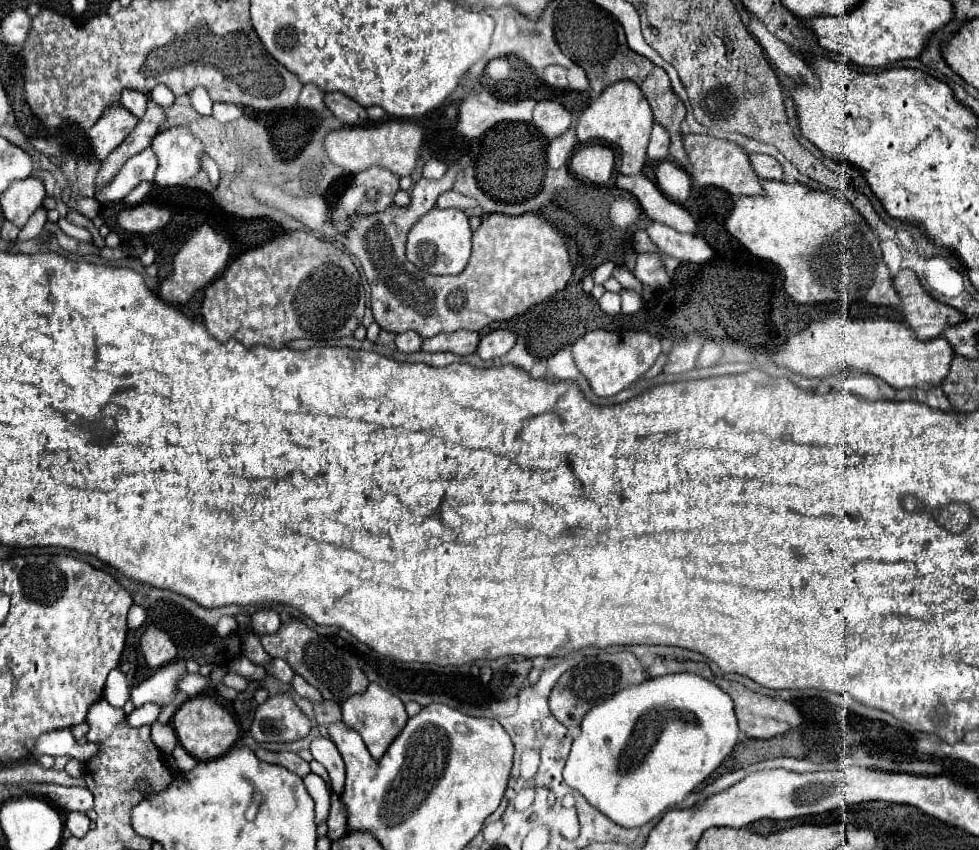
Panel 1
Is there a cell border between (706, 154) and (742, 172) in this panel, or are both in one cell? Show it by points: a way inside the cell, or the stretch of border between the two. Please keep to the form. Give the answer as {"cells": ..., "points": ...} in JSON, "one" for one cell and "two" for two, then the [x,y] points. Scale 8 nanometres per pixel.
{"cells":"one","points":[[733,168]]}

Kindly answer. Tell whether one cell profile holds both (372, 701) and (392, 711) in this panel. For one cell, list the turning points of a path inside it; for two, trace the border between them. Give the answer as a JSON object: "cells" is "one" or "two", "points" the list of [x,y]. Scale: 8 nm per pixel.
{"cells":"one","points":[[382,711]]}

